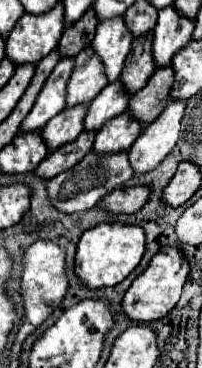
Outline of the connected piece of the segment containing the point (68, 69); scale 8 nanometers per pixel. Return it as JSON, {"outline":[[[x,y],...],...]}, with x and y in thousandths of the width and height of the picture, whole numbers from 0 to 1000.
{"outline":[[[307,158],[257,201],[238,207],[208,250],[178,266],[168,293],[109,332],[109,359],[158,359],[178,348],[208,348],[238,326],[257,326],[287,304],[327,288],[327,228],[366,185],[366,158]]]}

